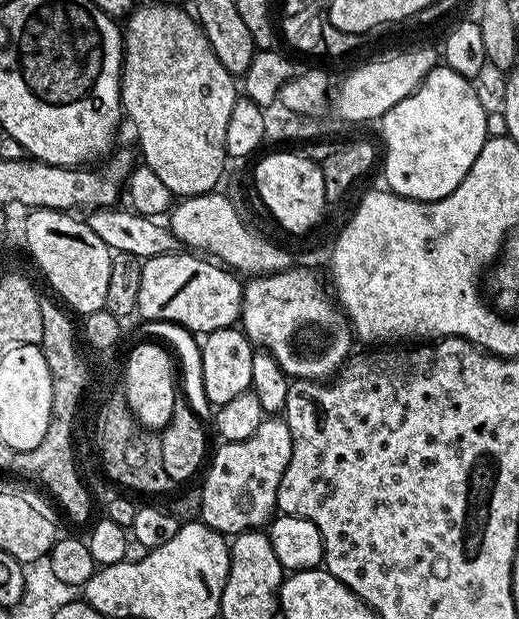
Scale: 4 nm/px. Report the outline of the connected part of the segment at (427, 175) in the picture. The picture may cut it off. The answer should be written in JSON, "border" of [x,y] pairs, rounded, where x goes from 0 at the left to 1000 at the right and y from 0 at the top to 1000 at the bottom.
{"border":[[[846,102],[836,111],[830,111],[815,132],[786,153],[784,158],[773,160],[761,173],[753,173],[750,179],[734,191],[738,202],[738,234],[746,239],[746,249],[736,249],[734,273],[738,267],[738,286],[744,304],[753,310],[786,318],[788,321],[803,321],[805,325],[840,325],[857,315],[865,315],[881,302],[881,296],[888,296],[888,289],[896,289],[896,283],[904,276],[904,270],[911,270],[911,257],[919,257],[919,250],[927,244],[931,233],[938,229],[938,186],[940,183],[929,176],[929,163],[923,158],[917,139],[909,136],[902,126],[888,123],[881,115],[873,115],[857,102]]]}

